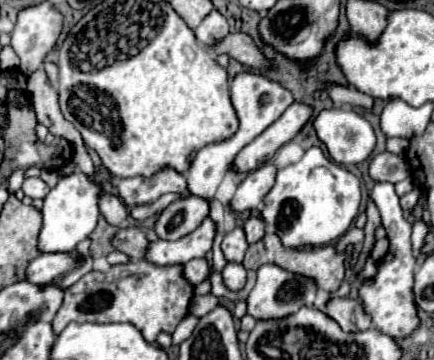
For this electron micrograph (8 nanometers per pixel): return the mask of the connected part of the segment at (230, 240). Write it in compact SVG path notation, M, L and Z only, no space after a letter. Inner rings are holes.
M242 228L230 230L222 240L222 252L224 252L224 258L228 262L238 262L240 264L244 260L246 248L248 248L248 242L246 242L246 236L244 236Z

